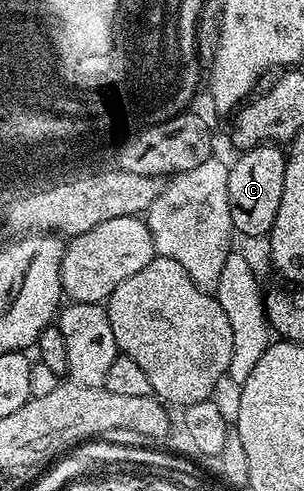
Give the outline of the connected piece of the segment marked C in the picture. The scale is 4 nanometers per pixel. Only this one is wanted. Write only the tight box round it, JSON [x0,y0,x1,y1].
[229,143,287,238]

